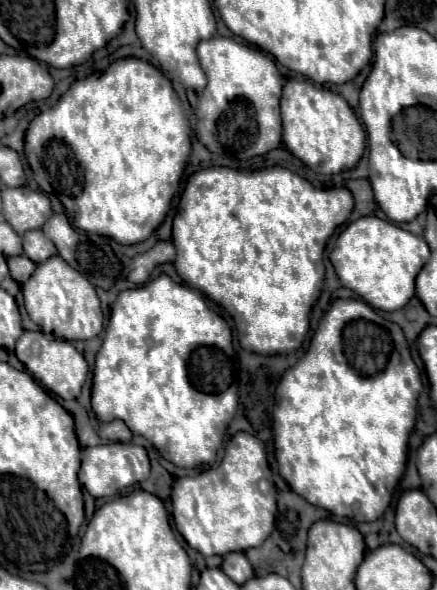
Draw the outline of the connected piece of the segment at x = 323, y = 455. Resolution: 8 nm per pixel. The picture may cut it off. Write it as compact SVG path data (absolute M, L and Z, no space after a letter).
M335 299L331 303L329 311L319 321L319 329L315 331L309 349L297 361L297 365L293 365L291 369L287 369L283 373L283 377L281 377L279 385L277 385L277 391L275 391L277 403L275 403L275 411L273 411L273 443L275 443L275 459L279 463L281 477L289 483L289 487L297 495L307 499L311 505L323 507L323 509L339 515L339 517L349 517L349 519L353 519L357 523L359 521L375 521L375 519L379 519L383 515L383 511L389 507L395 483L399 483L399 479L401 479L401 475L405 471L407 439L409 439L409 433L411 433L411 429L415 425L419 391L421 391L421 377L419 377L417 365L413 363L413 359L409 355L409 347L407 347L403 329L397 323L387 321L381 315L377 315L367 303L363 303L359 299Z

